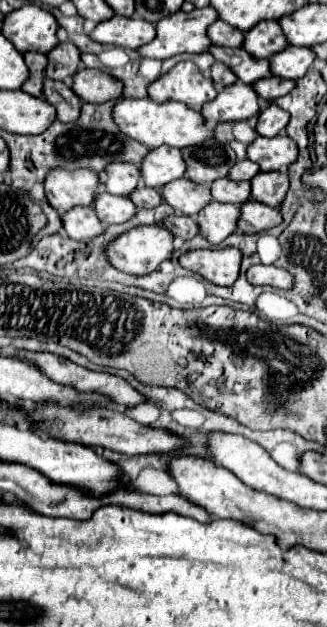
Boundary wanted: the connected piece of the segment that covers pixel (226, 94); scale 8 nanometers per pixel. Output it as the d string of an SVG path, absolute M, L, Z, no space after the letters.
M232 83L224 87L212 101L204 103L200 115L204 121L222 123L222 121L244 121L258 113L258 95L246 83Z

